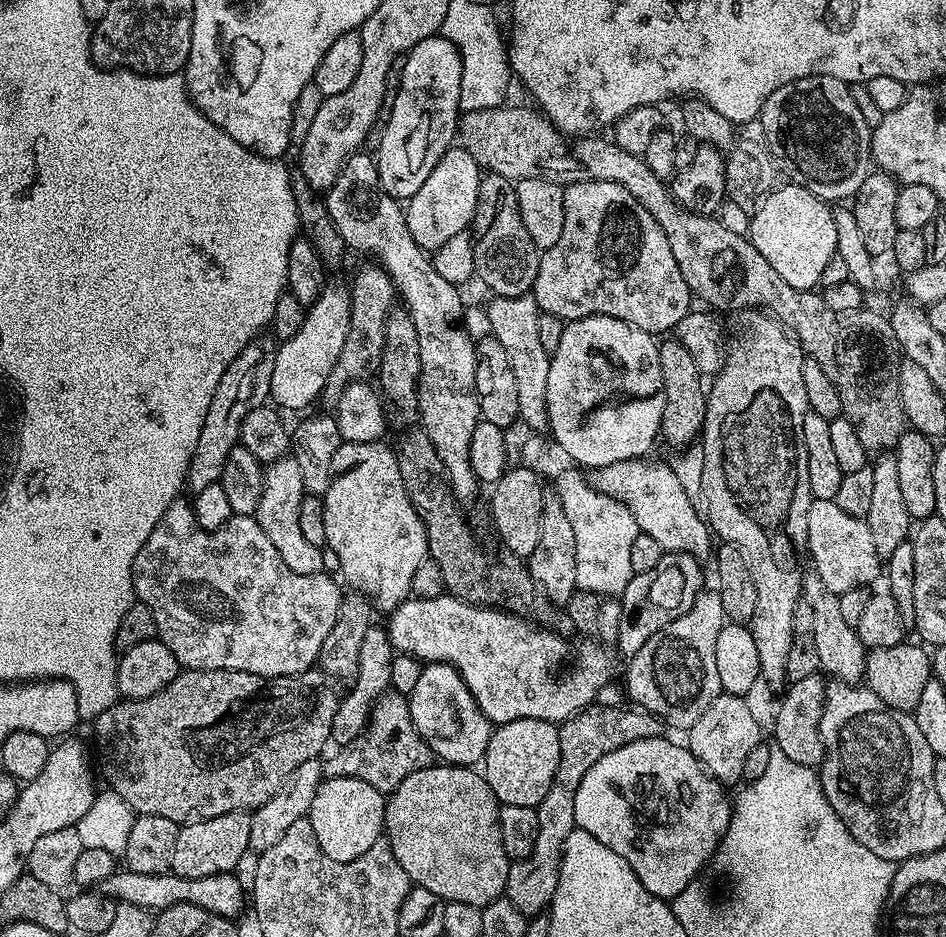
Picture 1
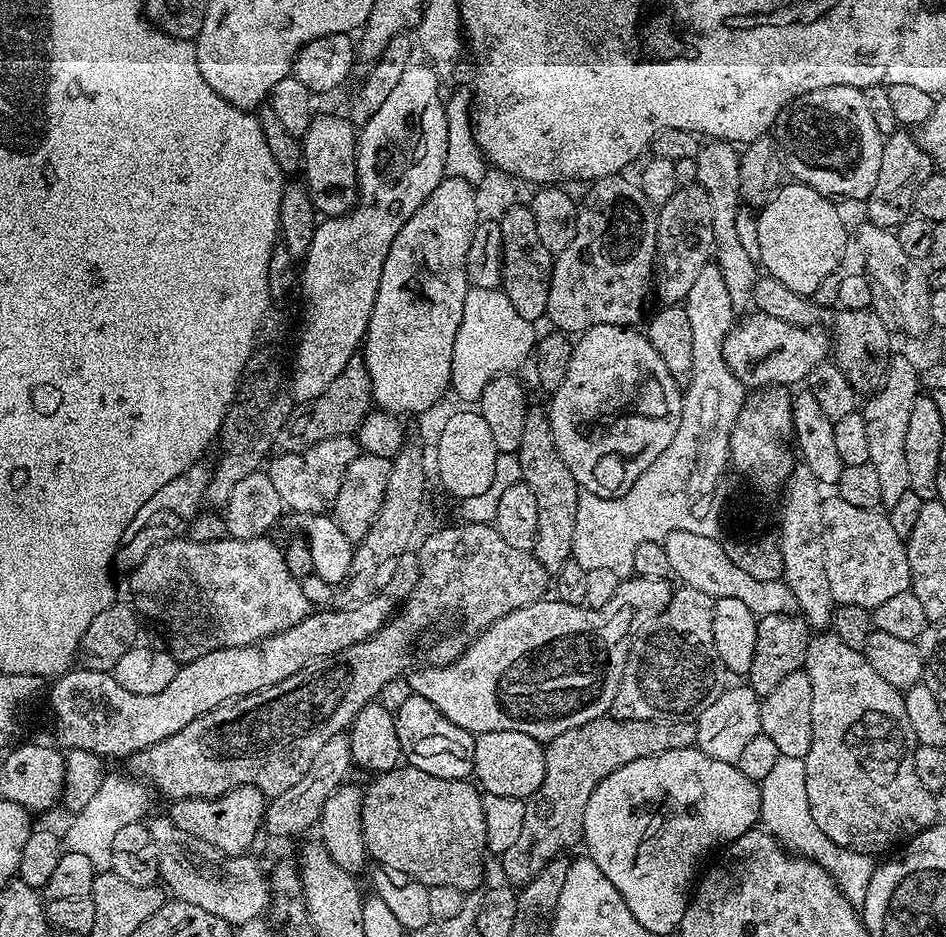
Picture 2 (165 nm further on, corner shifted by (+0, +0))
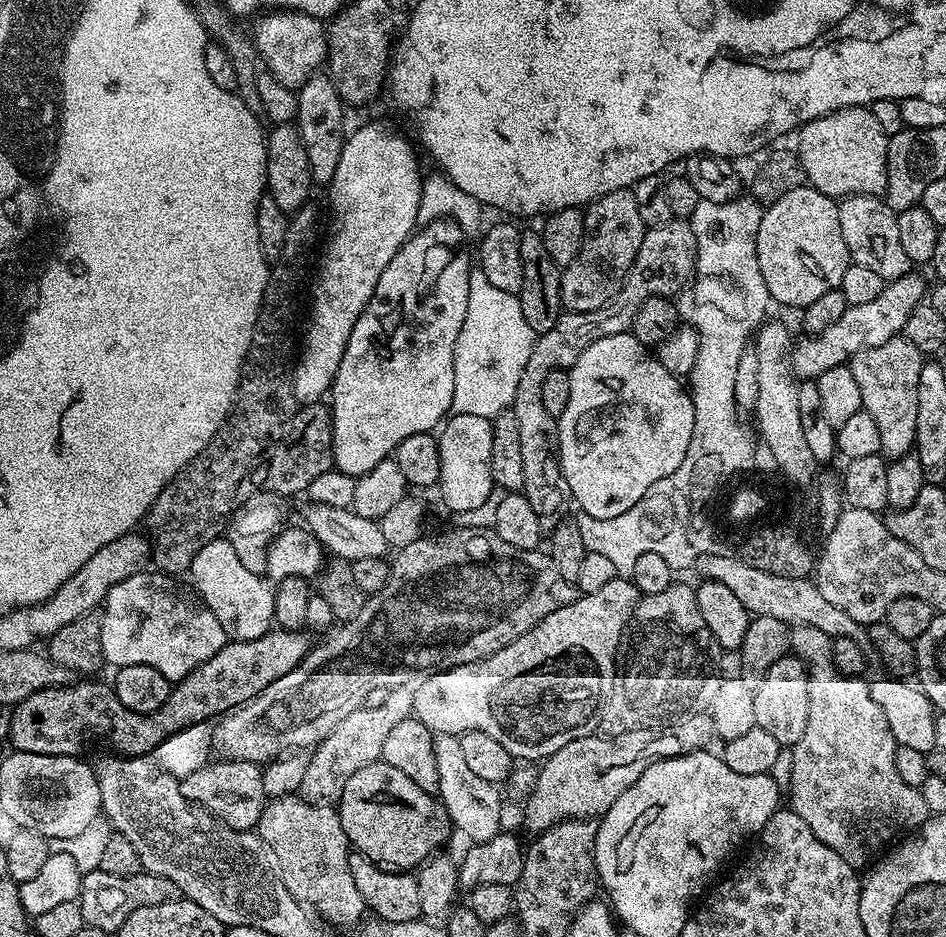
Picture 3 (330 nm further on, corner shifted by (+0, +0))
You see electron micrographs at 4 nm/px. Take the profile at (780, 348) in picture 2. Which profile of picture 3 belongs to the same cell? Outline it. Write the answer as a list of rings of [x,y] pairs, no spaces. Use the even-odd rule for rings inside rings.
[[[910,270],[902,278],[887,281],[882,294],[878,294],[878,298],[874,298],[874,302],[866,302],[863,306],[848,307],[842,314],[842,318],[838,318],[838,322],[834,322],[834,326],[826,326],[826,330],[822,330],[818,334],[801,335],[801,340],[799,337],[792,345],[790,363],[793,373],[804,380],[815,380],[822,374],[822,370],[830,370],[839,364],[848,364],[852,357],[857,356],[862,350],[870,350],[874,346],[882,346],[882,342],[897,339],[904,331],[904,323],[910,310],[914,310],[914,306],[918,306],[926,296],[926,284],[924,288],[924,280],[916,272],[919,271]]]

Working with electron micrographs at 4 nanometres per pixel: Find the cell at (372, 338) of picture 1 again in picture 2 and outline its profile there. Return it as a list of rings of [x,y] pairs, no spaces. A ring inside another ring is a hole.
[[[357,354],[346,362],[346,367],[318,398],[301,403],[293,407],[292,415],[282,426],[275,443],[279,451],[295,452],[303,454],[315,443],[322,442],[323,439],[334,438],[335,436],[352,436],[359,428],[362,418],[373,407],[372,383],[370,374],[364,365],[363,355]]]

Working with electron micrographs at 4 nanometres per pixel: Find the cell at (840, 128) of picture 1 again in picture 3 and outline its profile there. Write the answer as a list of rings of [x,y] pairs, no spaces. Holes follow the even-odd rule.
[[[871,107],[834,110],[822,118],[814,118],[798,130],[800,165],[804,168],[807,183],[822,194],[833,198],[846,196],[880,196],[886,186],[888,169],[888,137],[874,118]]]

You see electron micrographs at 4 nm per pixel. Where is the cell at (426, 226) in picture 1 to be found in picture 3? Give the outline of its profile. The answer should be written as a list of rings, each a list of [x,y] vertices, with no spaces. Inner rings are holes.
[[[434,220],[413,231],[398,254],[390,258],[390,266],[382,270],[382,278],[378,278],[378,286],[374,286],[374,294],[370,302],[366,302],[362,318],[358,318],[354,330],[350,330],[350,342],[346,342],[342,366],[338,366],[338,374],[332,383],[330,407],[335,471],[358,477],[374,470],[378,462],[395,453],[402,438],[432,432],[452,412],[454,346],[458,342],[458,330],[462,330],[462,322],[466,322],[470,274],[474,267],[464,240],[466,233],[456,221]]]

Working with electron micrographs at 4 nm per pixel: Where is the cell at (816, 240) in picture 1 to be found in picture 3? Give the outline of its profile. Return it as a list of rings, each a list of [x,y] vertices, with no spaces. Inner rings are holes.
[[[801,186],[782,194],[774,203],[764,208],[764,217],[758,226],[756,253],[762,278],[768,287],[768,295],[780,304],[789,304],[803,310],[810,302],[822,298],[830,290],[840,287],[842,274],[846,274],[850,257],[846,250],[846,238],[842,238],[842,225],[838,222],[839,203],[833,197],[822,194],[811,186]]]

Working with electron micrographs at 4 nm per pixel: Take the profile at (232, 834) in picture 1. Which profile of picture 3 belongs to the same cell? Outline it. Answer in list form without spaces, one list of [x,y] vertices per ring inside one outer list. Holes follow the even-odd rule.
[[[217,759],[217,764],[207,762],[194,774],[186,774],[179,780],[182,794],[213,812],[226,826],[243,832],[255,829],[260,823],[260,815],[266,803],[264,795],[264,773],[261,765],[245,760]]]

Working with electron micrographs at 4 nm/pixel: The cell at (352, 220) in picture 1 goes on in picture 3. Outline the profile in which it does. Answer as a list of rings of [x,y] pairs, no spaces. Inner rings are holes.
[[[327,74],[311,76],[298,89],[294,123],[302,134],[302,142],[306,146],[306,158],[310,158],[312,179],[317,185],[327,186],[331,184],[334,170],[338,170],[338,158],[342,158],[342,146],[346,139],[344,111],[346,111],[346,105],[341,100],[332,77]]]

